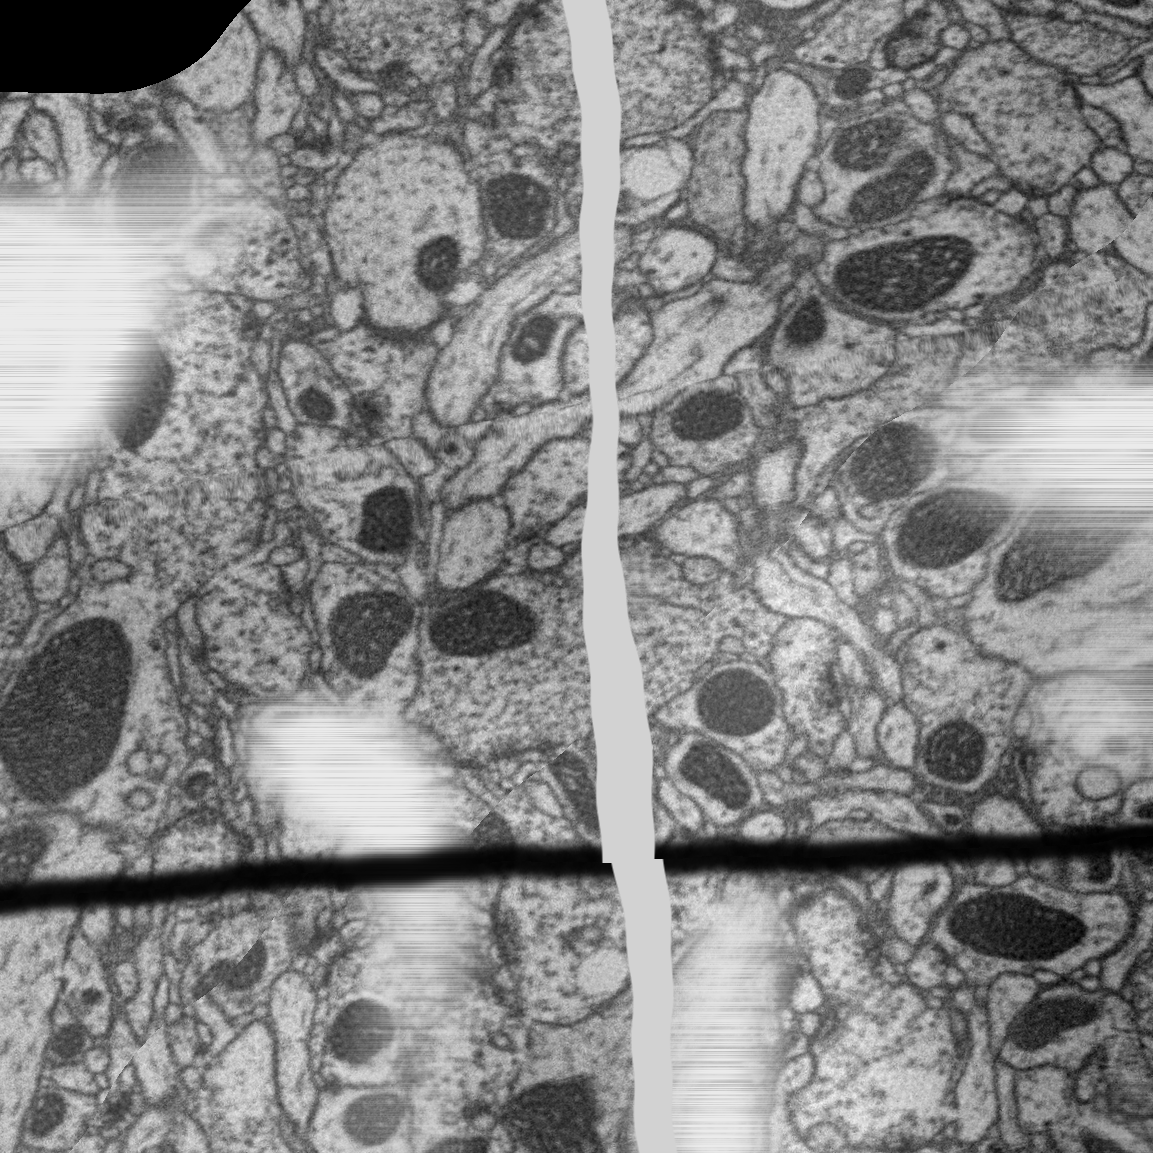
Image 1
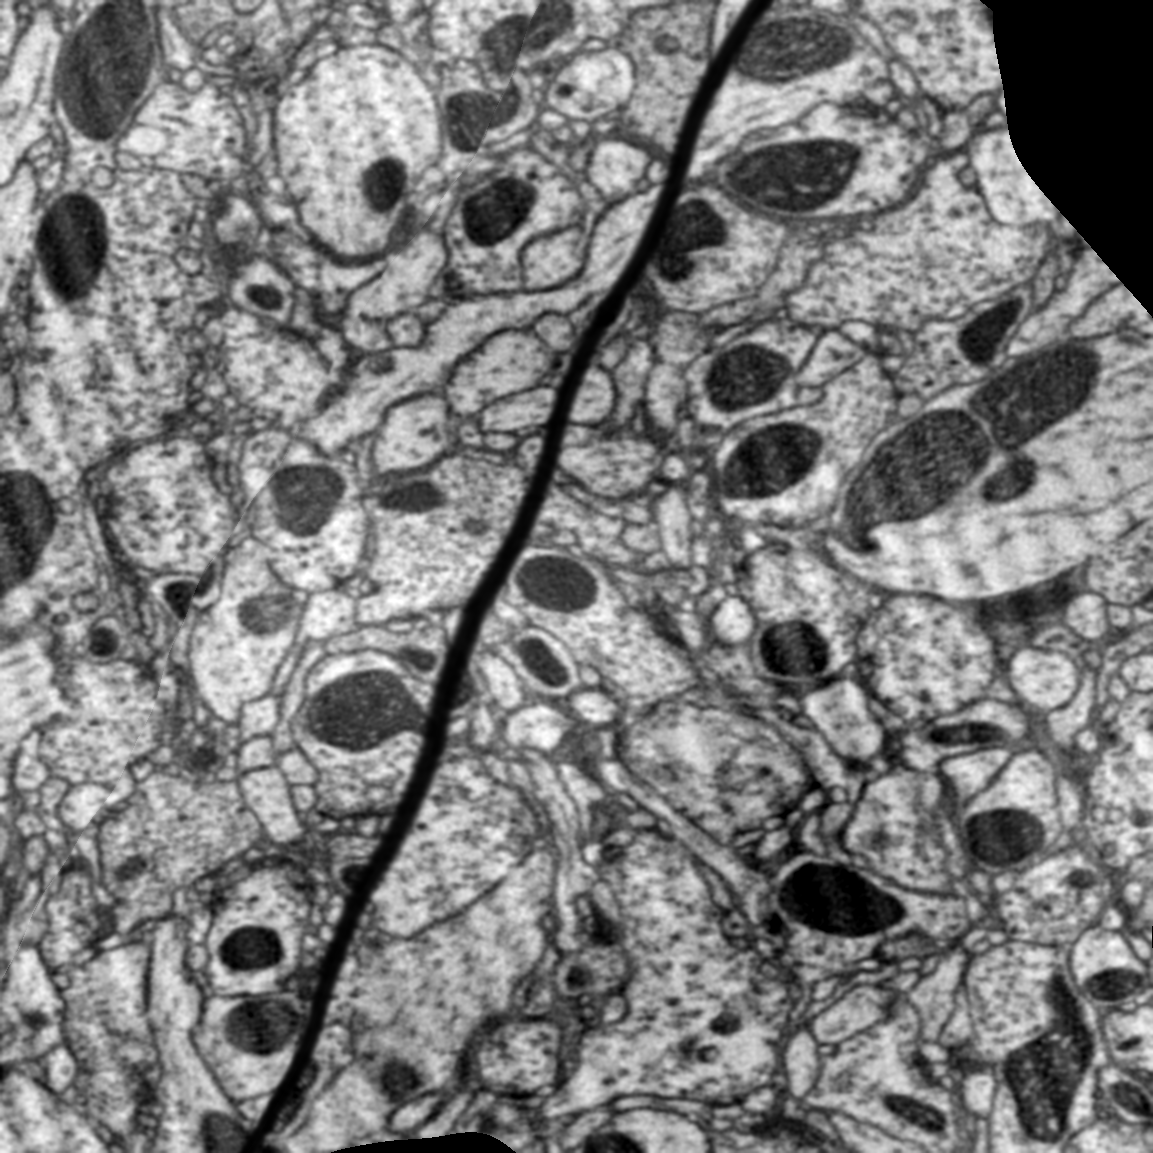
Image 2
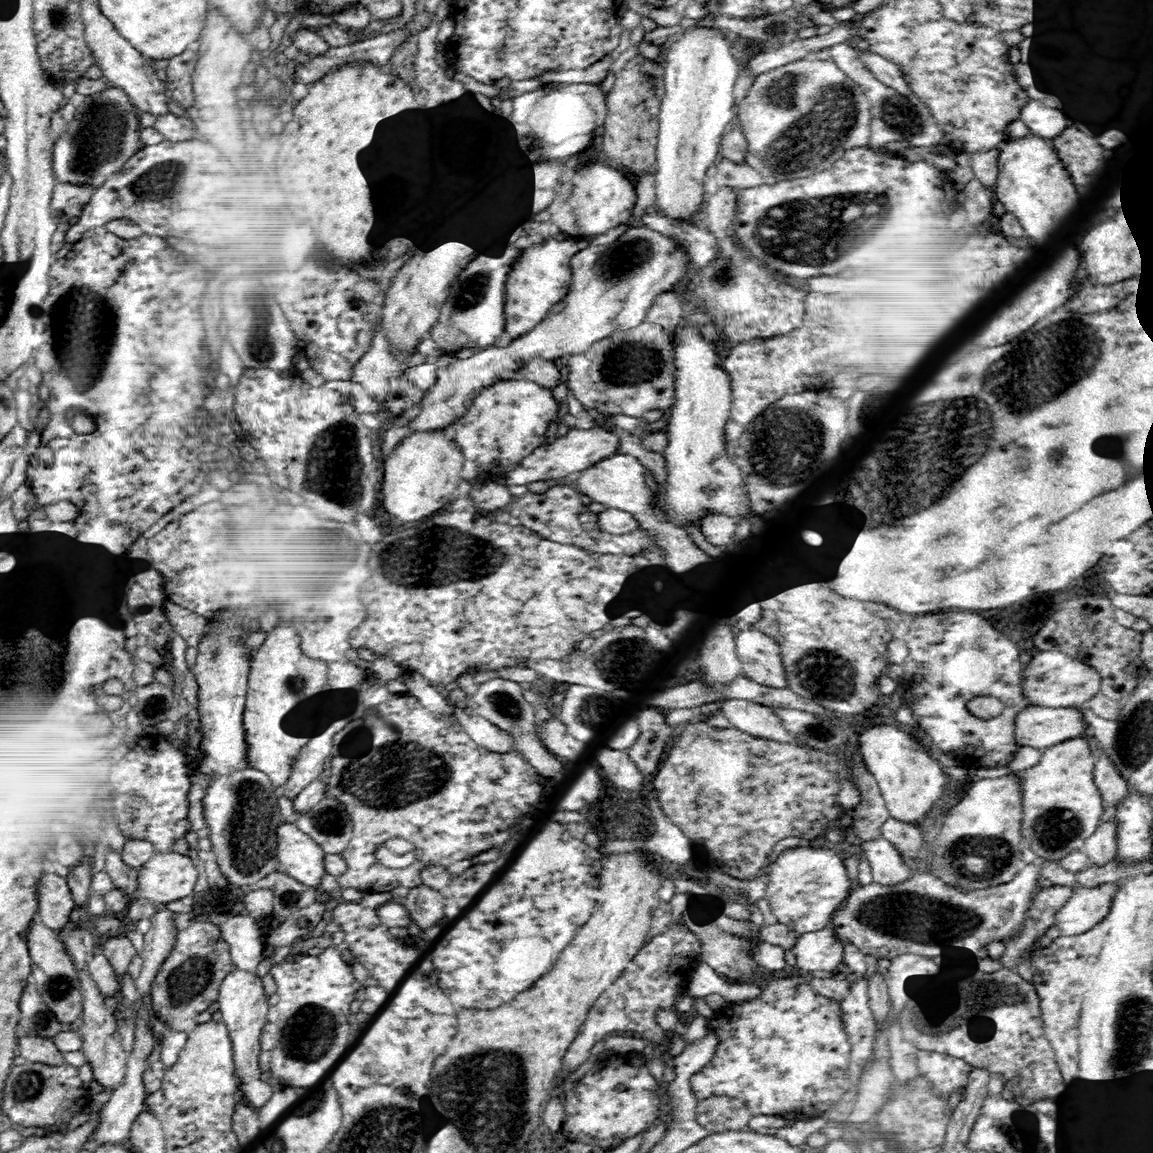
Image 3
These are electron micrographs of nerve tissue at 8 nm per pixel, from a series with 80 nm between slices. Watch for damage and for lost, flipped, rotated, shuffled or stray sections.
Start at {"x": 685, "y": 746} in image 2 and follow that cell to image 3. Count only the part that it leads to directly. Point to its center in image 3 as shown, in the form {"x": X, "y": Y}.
{"x": 732, "y": 793}

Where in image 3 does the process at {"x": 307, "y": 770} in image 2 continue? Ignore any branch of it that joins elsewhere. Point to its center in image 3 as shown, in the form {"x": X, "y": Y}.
{"x": 329, "y": 825}

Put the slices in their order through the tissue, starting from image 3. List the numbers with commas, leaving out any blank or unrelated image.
3, 1, 2

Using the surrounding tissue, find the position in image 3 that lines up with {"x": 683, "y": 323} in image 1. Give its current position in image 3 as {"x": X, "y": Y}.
{"x": 602, "y": 270}

